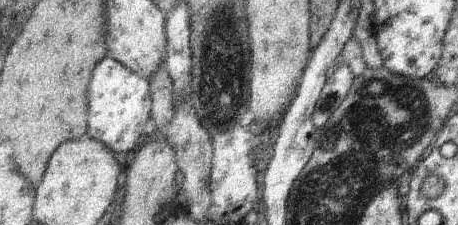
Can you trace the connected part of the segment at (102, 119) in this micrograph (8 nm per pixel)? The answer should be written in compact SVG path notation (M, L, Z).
M108 55L100 65L90 85L89 136L107 142L116 151L132 151L144 135L146 123L152 118L152 84L134 73L128 66Z

